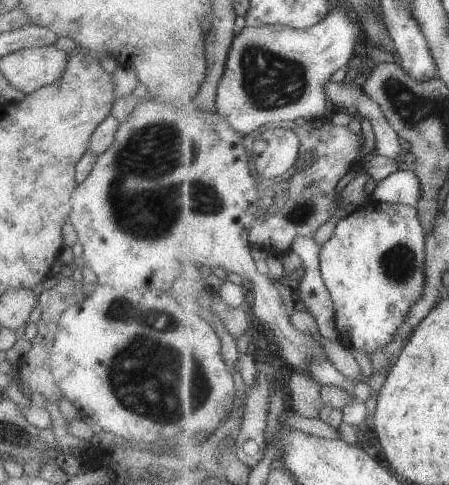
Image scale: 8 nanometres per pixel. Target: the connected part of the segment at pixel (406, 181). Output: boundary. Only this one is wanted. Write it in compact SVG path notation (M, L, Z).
M415 169L398 170L378 183L372 199L419 208L424 193L423 185L423 181Z

